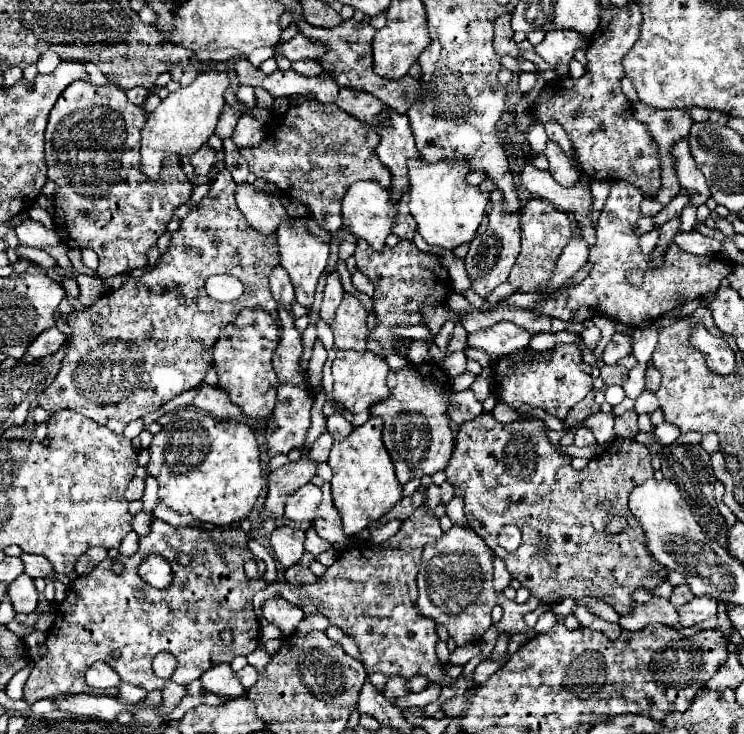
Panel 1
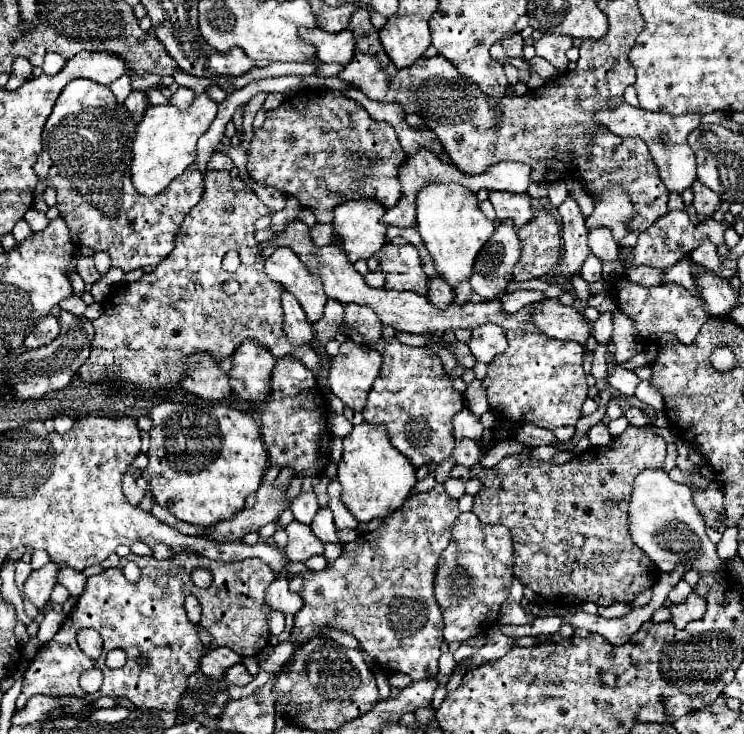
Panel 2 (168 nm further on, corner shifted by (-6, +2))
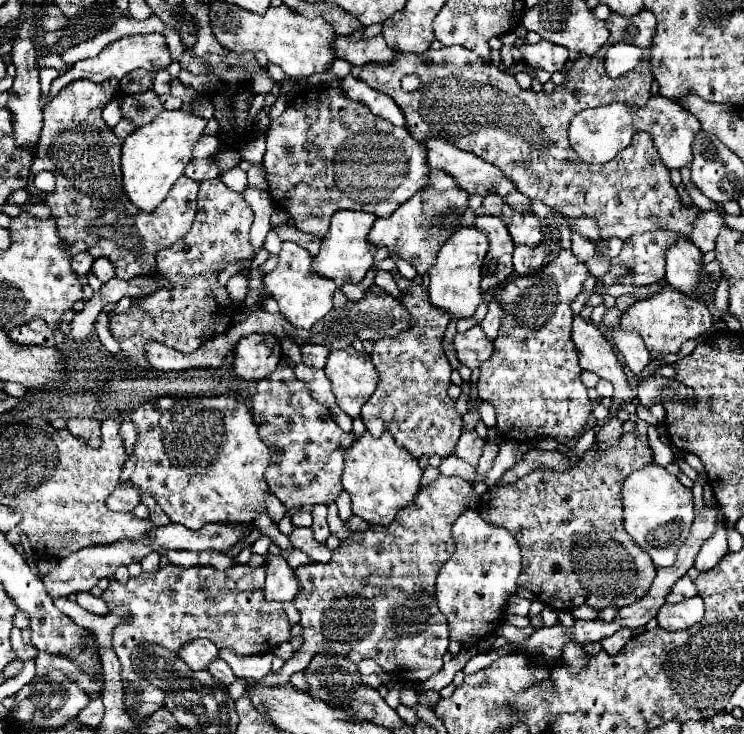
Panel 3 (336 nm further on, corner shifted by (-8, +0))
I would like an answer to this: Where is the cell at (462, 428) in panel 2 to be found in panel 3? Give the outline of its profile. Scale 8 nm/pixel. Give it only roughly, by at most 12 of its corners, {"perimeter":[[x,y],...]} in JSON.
{"perimeter":[[476,431],[460,435],[456,457],[478,465],[484,441]]}

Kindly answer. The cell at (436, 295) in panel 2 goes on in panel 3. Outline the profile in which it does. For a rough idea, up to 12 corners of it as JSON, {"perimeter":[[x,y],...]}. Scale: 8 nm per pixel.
{"perimeter":[[410,287],[412,323],[374,343],[380,383],[360,419],[414,457],[448,457],[462,433],[446,393],[450,317]]}

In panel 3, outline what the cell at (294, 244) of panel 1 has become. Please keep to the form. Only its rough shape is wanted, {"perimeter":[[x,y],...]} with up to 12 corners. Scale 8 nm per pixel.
{"perimeter":[[282,243],[264,277],[282,317],[310,329],[334,307],[334,281],[310,253]]}

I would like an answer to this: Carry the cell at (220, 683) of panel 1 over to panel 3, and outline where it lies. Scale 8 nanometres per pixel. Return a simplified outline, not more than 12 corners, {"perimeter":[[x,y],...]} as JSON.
{"perimeter":[[194,639],[178,651],[190,669],[200,671],[218,647],[208,639]]}

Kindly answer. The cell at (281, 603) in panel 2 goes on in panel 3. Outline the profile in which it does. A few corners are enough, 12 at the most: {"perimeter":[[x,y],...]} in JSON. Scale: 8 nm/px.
{"perimeter":[[282,555],[266,557],[266,601],[294,601],[298,581]]}

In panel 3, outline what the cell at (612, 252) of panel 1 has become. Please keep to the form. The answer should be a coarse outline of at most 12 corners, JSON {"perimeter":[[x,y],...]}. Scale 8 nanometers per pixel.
{"perimeter":[[666,285],[636,301],[620,327],[650,355],[678,353],[712,327],[704,303]]}

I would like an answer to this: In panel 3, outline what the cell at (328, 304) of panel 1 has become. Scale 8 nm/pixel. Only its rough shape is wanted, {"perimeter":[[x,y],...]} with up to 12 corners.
{"perimeter":[[302,345],[302,363],[324,369],[328,349]]}

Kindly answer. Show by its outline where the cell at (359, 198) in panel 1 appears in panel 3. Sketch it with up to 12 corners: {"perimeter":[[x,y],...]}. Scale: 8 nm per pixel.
{"perimeter":[[336,211],[312,273],[360,283],[374,261],[376,217]]}

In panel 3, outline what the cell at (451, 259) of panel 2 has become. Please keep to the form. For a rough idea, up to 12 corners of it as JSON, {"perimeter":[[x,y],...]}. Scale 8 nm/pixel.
{"perimeter":[[458,227],[430,269],[428,301],[454,319],[482,303],[488,239]]}

